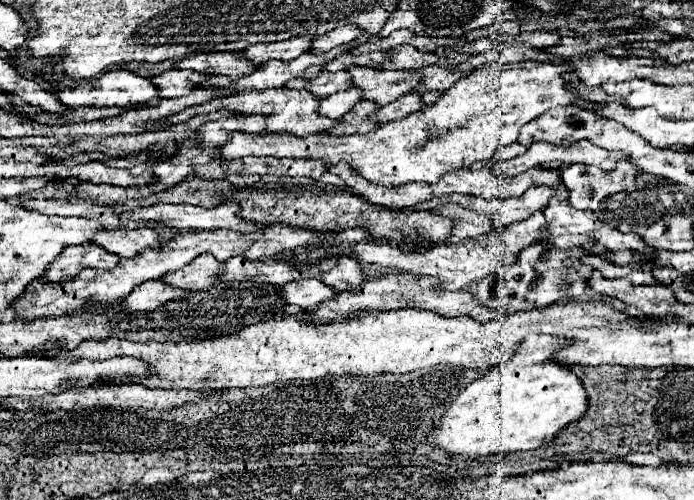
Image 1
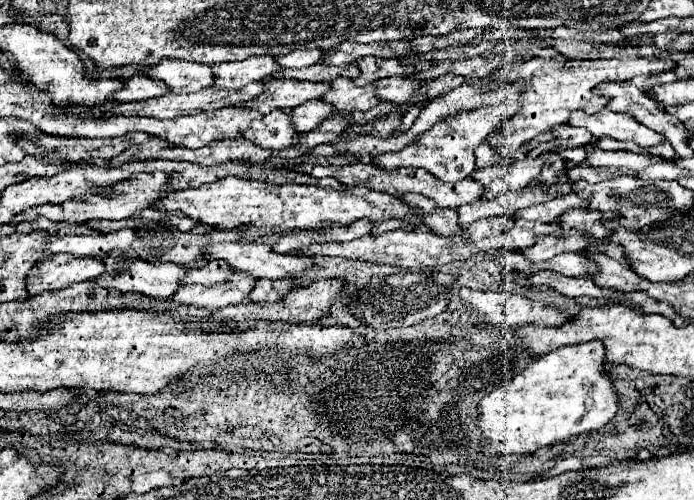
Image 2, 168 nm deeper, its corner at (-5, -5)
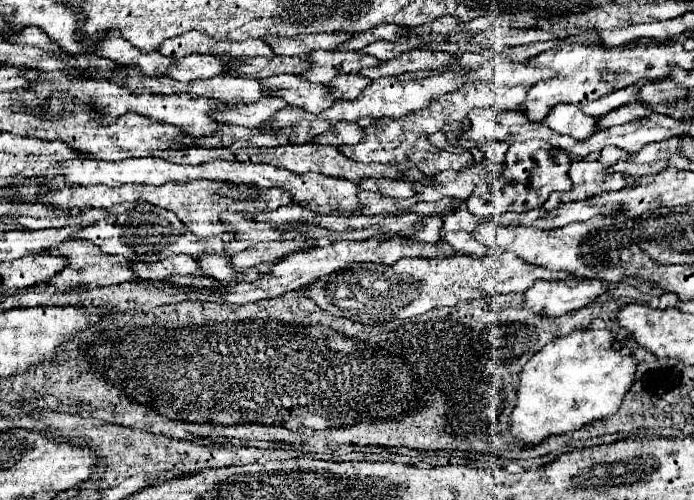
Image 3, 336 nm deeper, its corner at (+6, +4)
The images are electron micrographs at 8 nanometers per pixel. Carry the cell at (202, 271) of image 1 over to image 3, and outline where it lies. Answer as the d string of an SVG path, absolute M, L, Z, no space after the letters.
M86 239L62 241L60 245L56 245L56 249L48 251L48 253L64 255L70 261L68 269L64 269L64 273L56 273L56 277L50 279L50 285L54 285L58 291L64 291L66 287L74 287L74 285L84 285L84 287L92 289L92 287L106 287L106 285L116 285L116 283L124 283L124 281L136 281L132 261L112 263L110 255L104 255L98 245L94 245L92 241L86 241Z

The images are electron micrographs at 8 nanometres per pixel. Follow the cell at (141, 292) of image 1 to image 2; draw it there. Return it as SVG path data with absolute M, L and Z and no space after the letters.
M235 272L231 282L225 282L225 284L213 286L213 288L211 286L203 286L203 284L181 286L175 292L173 302L215 310L215 308L221 308L221 306L239 304L251 292L253 282L255 282L255 278L251 274Z

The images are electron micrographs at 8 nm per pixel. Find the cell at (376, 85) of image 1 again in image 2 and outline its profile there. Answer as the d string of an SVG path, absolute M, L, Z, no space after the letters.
M335 78L331 82L331 90L323 94L323 100L333 104L335 110L369 110L379 104L375 98L375 86L357 86L349 78Z

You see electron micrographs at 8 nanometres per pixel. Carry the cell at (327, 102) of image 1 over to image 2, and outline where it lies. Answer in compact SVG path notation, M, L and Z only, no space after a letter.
M323 100L305 102L303 106L297 106L295 110L291 110L291 126L295 126L295 130L299 132L315 130L319 122L323 122L331 112L333 112L333 106Z

